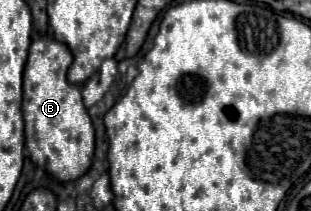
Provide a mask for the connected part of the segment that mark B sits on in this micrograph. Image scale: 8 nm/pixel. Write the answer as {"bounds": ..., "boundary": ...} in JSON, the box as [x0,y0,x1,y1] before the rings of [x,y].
{"bounds":[22,34,94,182],"boundary":[[[38,34],[32,40],[24,68],[22,114],[26,126],[26,150],[32,162],[46,162],[46,170],[60,182],[82,176],[90,168],[94,154],[94,128],[82,102],[80,86],[66,80],[70,64],[72,54],[64,42]]]}

